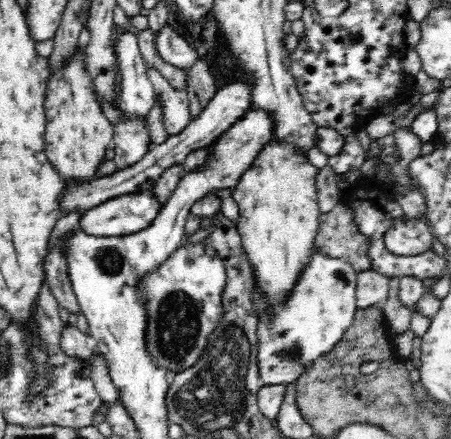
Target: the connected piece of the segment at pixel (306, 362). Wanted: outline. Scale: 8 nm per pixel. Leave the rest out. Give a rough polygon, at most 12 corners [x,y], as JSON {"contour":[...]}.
{"contour":[[313,245],[275,302],[252,281],[258,377],[295,383],[359,309],[357,273]]}

